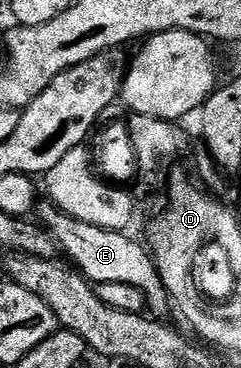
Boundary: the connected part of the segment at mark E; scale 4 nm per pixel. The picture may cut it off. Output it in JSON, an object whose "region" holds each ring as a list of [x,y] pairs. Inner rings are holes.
{"region":[[[46,204],[42,210],[42,218],[40,217],[41,225],[49,230],[50,235],[54,237],[54,241],[58,243],[59,251],[63,255],[67,254],[71,258],[73,269],[77,270],[83,278],[91,283],[107,282],[108,284],[132,284],[136,288],[140,288],[140,292],[146,298],[146,310],[151,315],[162,316],[166,309],[171,309],[172,299],[167,294],[162,277],[158,274],[158,265],[154,262],[154,255],[150,253],[145,245],[142,246],[138,242],[133,242],[129,238],[129,233],[121,230],[105,230],[104,228],[96,228],[92,224],[84,224],[78,222],[74,218],[62,213],[57,206]]]}

